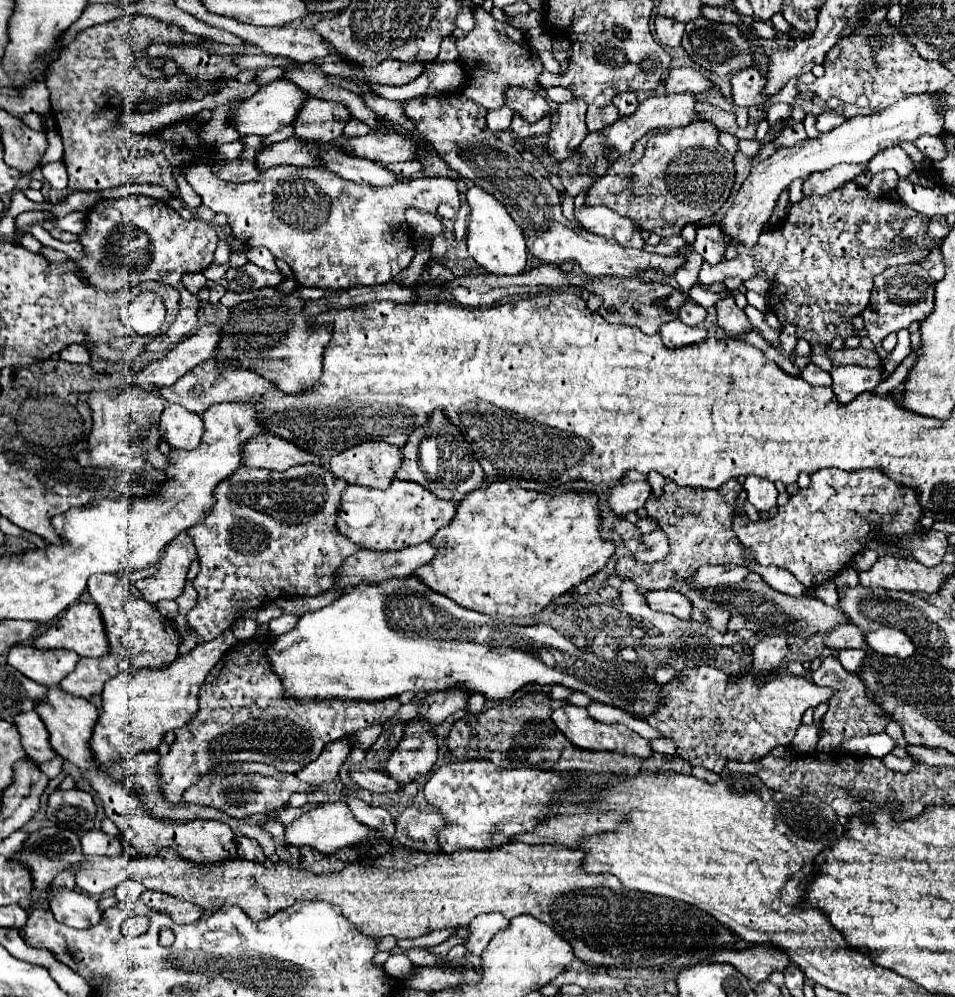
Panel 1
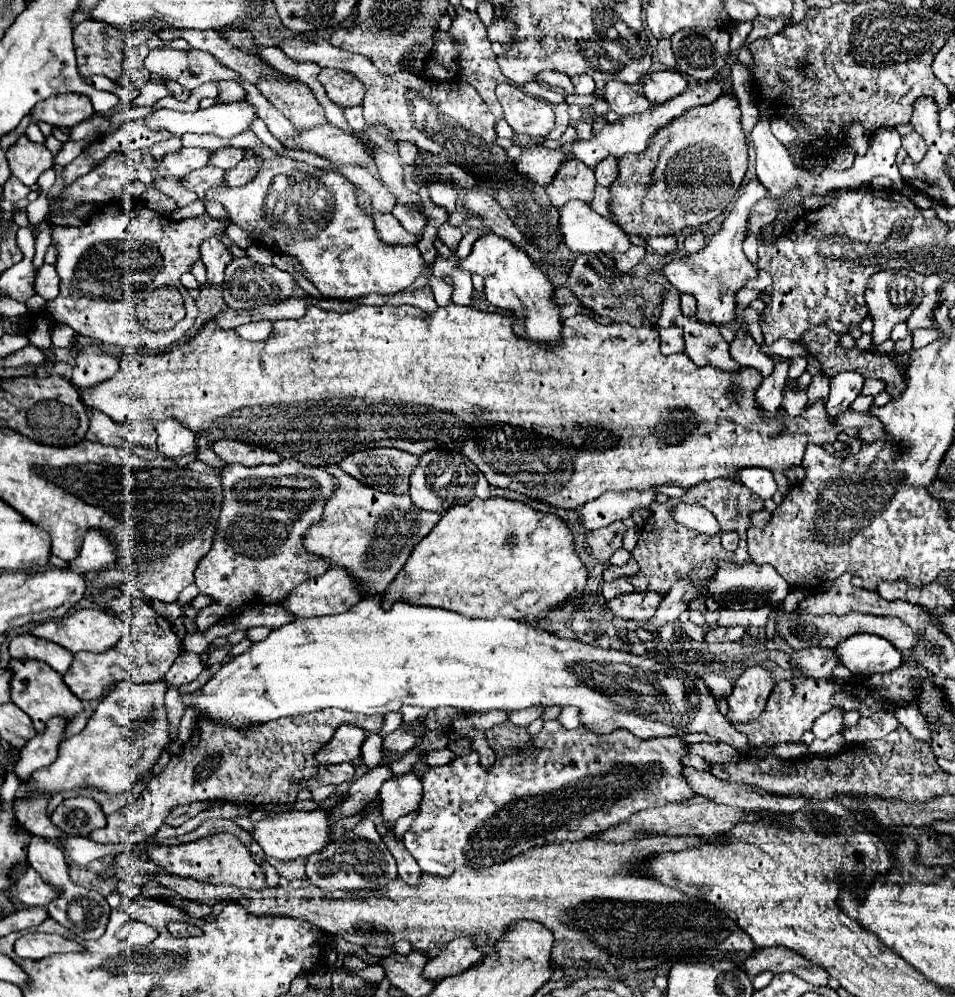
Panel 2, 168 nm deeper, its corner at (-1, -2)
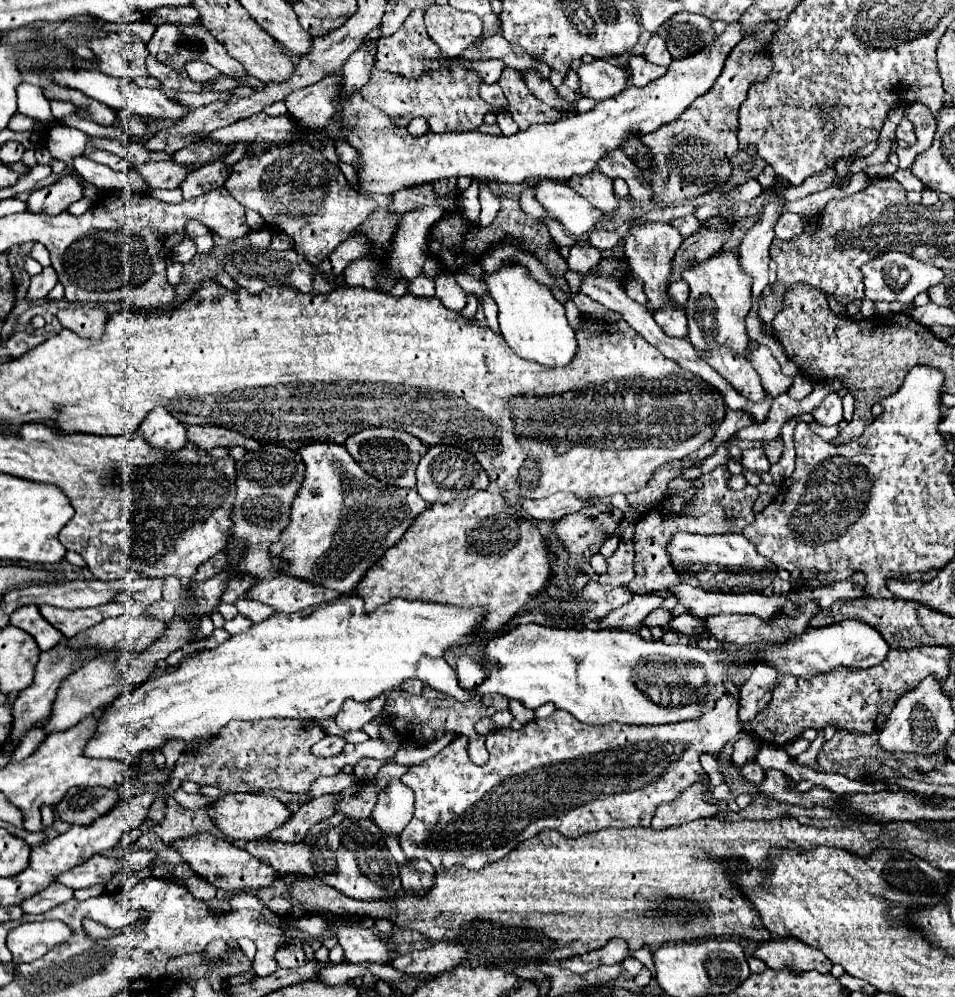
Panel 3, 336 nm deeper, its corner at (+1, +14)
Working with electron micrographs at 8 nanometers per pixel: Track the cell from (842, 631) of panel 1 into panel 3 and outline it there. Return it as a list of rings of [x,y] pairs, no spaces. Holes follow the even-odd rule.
[[[756,664],[752,676],[748,682],[740,688],[740,720],[752,720],[770,700],[772,700],[772,690],[778,680],[780,672],[774,668],[768,668],[768,664]]]

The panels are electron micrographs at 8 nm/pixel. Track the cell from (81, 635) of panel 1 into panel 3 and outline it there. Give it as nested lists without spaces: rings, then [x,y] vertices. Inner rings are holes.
[[[108,602],[108,604],[96,606],[96,608],[64,610],[64,608],[54,608],[54,606],[40,606],[38,610],[66,638],[72,638],[78,632],[100,624],[106,618],[116,618],[116,616],[122,616],[126,612],[126,608],[116,604],[116,602]]]

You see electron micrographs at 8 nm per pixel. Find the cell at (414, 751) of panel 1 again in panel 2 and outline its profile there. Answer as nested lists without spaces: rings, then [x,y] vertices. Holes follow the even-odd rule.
[[[412,770],[400,778],[390,778],[380,788],[380,812],[388,824],[418,810],[422,800],[422,782]]]

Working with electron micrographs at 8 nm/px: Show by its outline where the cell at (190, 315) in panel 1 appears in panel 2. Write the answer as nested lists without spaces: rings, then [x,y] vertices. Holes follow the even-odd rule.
[[[138,204],[138,210],[134,212],[122,212],[112,206],[102,206],[88,224],[78,226],[78,228],[52,226],[52,244],[58,252],[56,272],[60,276],[60,294],[48,302],[48,312],[56,318],[56,322],[68,324],[70,328],[74,328],[74,332],[100,340],[102,344],[118,344],[120,348],[136,348],[140,352],[164,352],[168,346],[176,344],[194,326],[194,320],[198,314],[194,298],[190,298],[188,290],[180,284],[180,276],[186,274],[196,260],[200,260],[198,246],[206,238],[224,236],[228,224],[230,224],[230,218],[218,220],[218,218],[212,218],[210,214],[176,222]],[[162,286],[172,286],[182,292],[186,316],[172,330],[162,332],[162,340],[150,340],[150,330],[140,330],[140,322],[136,318],[136,304],[142,302],[148,296],[148,292]]]

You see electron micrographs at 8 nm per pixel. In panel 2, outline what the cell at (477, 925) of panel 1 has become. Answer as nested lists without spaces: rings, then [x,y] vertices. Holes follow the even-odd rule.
[[[456,938],[438,956],[430,958],[424,966],[426,980],[442,980],[446,976],[458,976],[468,968],[480,964],[484,954],[472,944],[472,940]]]

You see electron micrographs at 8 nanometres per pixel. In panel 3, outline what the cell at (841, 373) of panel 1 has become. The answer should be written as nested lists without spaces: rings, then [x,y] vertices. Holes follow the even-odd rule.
[[[830,392],[820,406],[814,408],[812,412],[814,420],[824,424],[824,426],[838,426],[844,416],[842,416],[842,396],[838,396],[836,392]]]

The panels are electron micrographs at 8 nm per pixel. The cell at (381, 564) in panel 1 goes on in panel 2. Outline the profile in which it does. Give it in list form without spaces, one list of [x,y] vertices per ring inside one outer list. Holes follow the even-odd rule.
[[[340,568],[302,582],[282,602],[284,610],[296,618],[340,614],[358,604],[358,588]]]

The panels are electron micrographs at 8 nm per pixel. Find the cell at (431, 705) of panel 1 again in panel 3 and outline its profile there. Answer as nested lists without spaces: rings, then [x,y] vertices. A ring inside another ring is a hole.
[[[324,794],[320,798],[312,798],[306,802],[282,828],[272,832],[268,838],[270,840],[284,840],[284,842],[294,842],[304,840],[306,832],[316,826],[322,820],[328,820],[330,816],[336,814],[336,796],[338,794]]]

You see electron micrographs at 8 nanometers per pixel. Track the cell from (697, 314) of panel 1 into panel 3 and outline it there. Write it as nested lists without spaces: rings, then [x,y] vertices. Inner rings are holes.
[[[678,280],[678,282],[674,282],[674,284],[670,284],[670,298],[674,300],[674,302],[678,302],[678,304],[686,304],[686,300],[688,300],[688,294],[690,294],[690,288],[688,288],[688,284],[684,282],[684,280]]]

